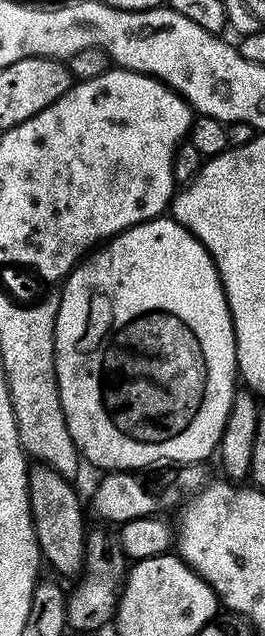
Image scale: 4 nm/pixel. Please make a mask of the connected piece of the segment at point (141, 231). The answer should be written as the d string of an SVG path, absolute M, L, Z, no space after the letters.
M152 218L148 222L131 226L93 249L83 261L73 266L71 274L63 279L63 286L64 290L59 291L60 307L54 336L56 375L68 431L80 447L81 455L87 461L89 458L96 466L105 466L104 470L108 472L140 472L143 466L152 466L155 462L203 463L211 454L213 457L220 444L222 428L226 428L226 416L230 416L232 398L238 389L238 371L232 317L228 311L224 285L220 282L220 273L216 271L208 249L188 229L178 224L175 218Z

